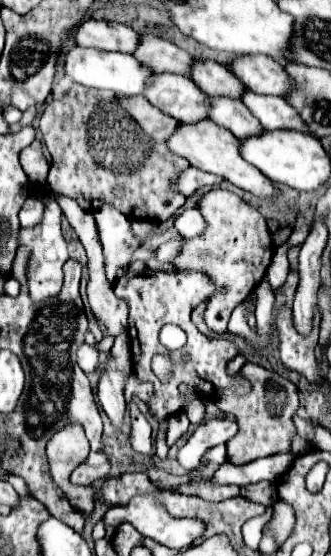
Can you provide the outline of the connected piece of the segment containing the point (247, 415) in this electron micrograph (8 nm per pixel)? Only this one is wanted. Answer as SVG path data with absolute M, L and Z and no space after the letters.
M246 363L240 369L240 377L250 383L248 395L238 395L234 389L222 389L222 393L216 399L216 405L226 415L232 415L238 423L238 433L226 443L228 461L234 465L246 465L260 457L270 457L280 451L290 451L290 441L292 435L296 433L292 421L298 409L296 385L286 377L278 375L276 371L268 371L254 363Z

